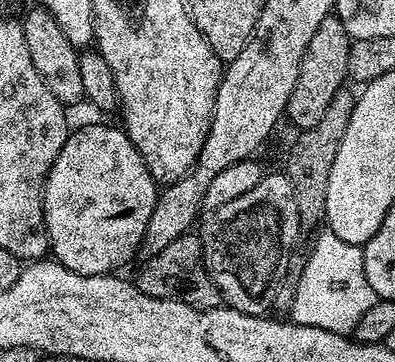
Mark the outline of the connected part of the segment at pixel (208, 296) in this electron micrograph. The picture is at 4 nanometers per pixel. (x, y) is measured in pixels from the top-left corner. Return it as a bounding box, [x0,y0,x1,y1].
[135,231,222,309]

